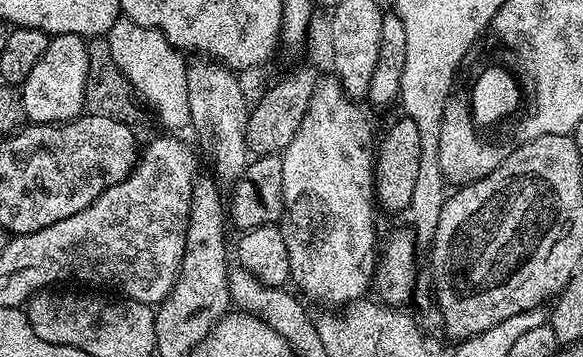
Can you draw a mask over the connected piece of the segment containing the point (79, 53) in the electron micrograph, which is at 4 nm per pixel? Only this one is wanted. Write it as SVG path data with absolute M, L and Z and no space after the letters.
M58 34L49 41L42 60L24 81L24 112L32 124L59 124L81 117L88 75L88 44L79 34Z

